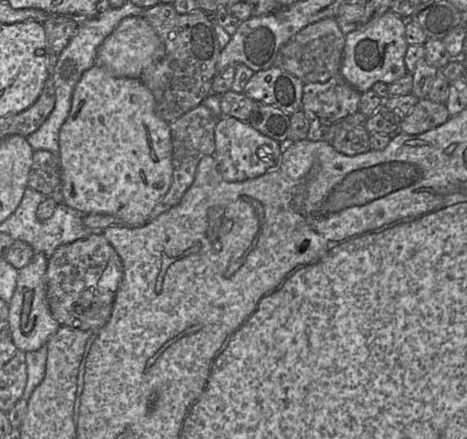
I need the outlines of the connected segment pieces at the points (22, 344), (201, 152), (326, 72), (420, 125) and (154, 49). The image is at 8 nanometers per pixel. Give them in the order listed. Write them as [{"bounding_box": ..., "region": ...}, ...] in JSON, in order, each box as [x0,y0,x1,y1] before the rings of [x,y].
[{"bounding_box":[9,253,61,352],"region":[[[36,253],[31,262],[19,270],[17,286],[9,302],[11,336],[17,349],[30,352],[46,345],[49,338],[61,327],[53,317],[46,295],[46,272],[48,257]]]},{"bounding_box":[149,104,218,220],"region":[[[199,104],[169,123],[172,140],[172,182],[167,193],[151,211],[149,220],[155,219],[179,203],[195,178],[196,169],[200,160],[204,156],[213,155],[215,150],[214,129],[218,119],[209,108],[203,104]]]},{"bounding_box":[274,18,345,84],"region":[[[325,18],[310,24],[294,34],[278,51],[274,66],[299,78],[304,84],[326,82],[340,75],[345,35],[341,32],[335,18]]]},{"bounding_box":[399,98,450,134],"region":[[[428,98],[419,99],[402,119],[399,131],[405,134],[421,134],[444,124],[450,117],[445,104]]]},{"bounding_box":[95,16,163,78],"region":[[[129,16],[99,46],[95,64],[117,77],[139,78],[146,67],[163,56],[163,42],[149,22],[141,16]]]}]

